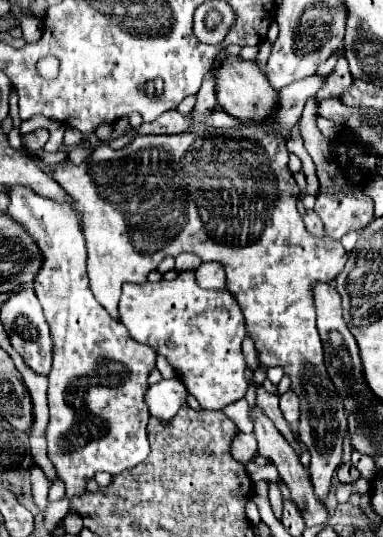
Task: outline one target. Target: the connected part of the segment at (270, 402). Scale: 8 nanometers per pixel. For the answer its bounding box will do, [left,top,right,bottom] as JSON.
[255,386,299,452]

